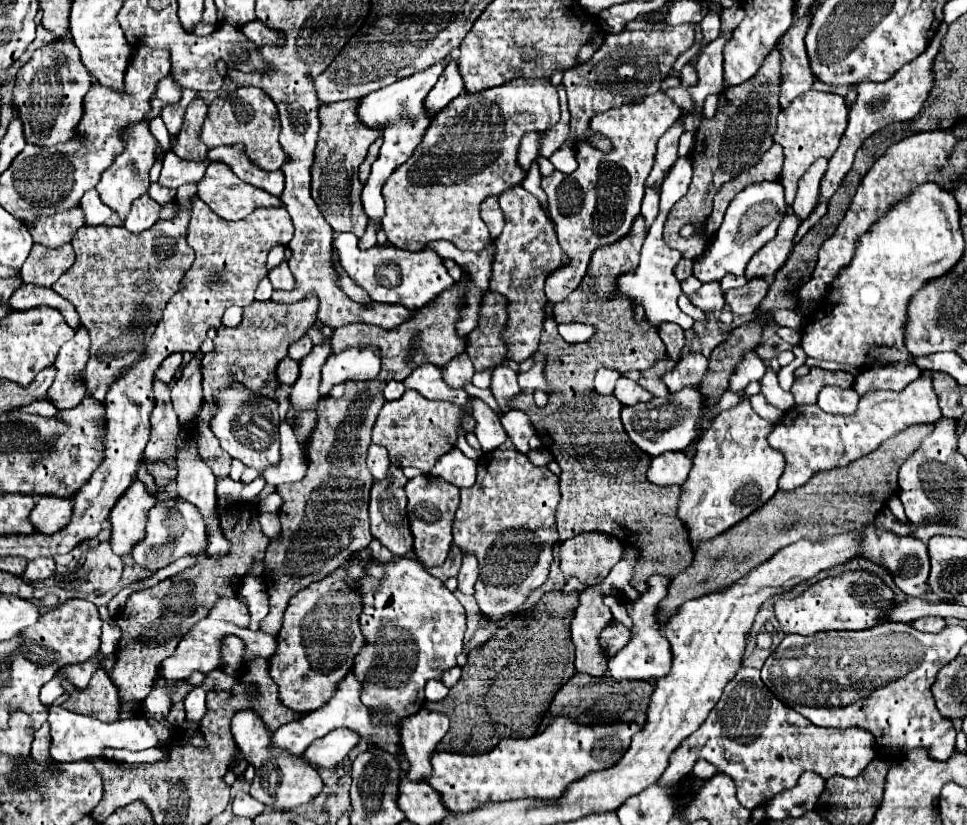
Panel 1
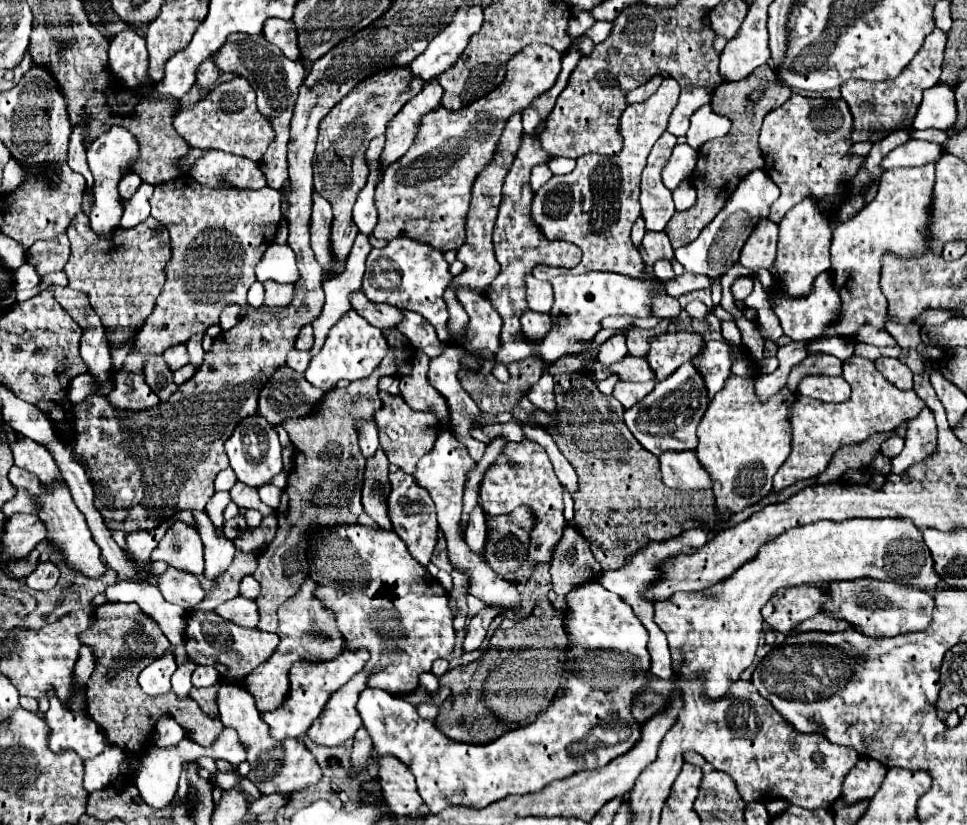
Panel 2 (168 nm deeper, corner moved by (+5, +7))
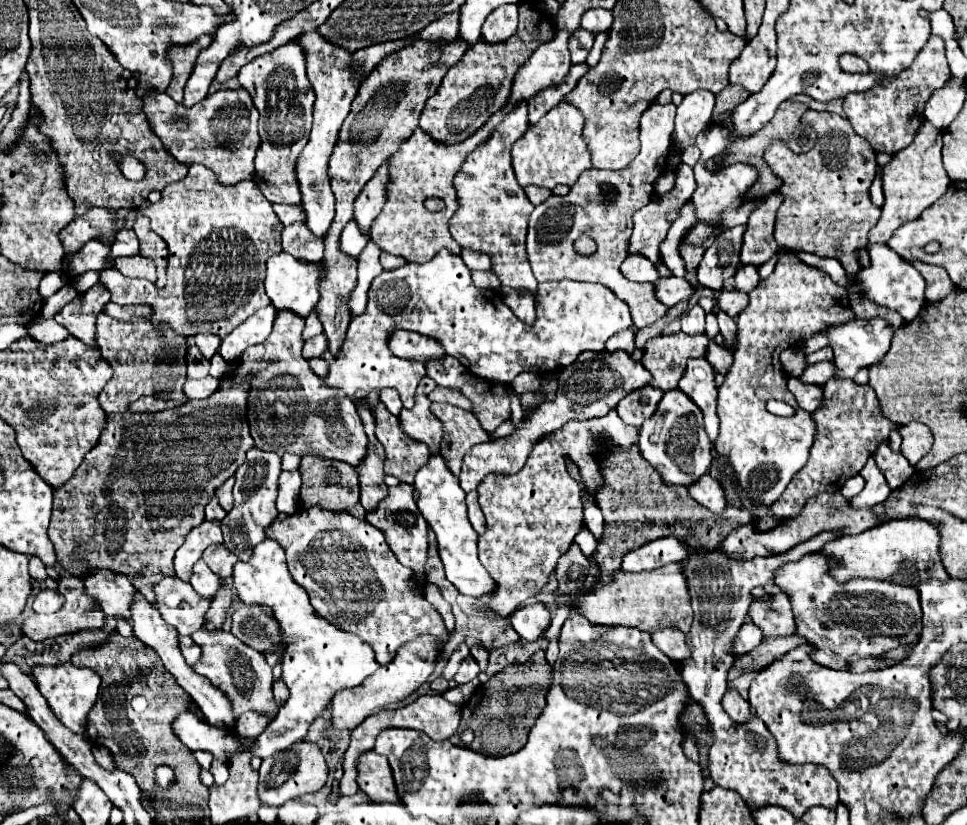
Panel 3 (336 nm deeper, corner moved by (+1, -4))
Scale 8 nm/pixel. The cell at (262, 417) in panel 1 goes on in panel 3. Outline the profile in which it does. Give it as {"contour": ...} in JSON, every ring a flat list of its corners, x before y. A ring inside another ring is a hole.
{"contour":[[255,446,251,450,247,450,245,462,243,462,243,466,239,466,239,470,235,474,235,486,233,486,235,510,227,512,227,516,223,518,221,530,223,530,225,546,231,552,235,552,241,560,245,560,249,550,265,538,263,530,277,518,275,498,277,498,277,490,279,490,279,474,281,474,281,456,259,450]]}

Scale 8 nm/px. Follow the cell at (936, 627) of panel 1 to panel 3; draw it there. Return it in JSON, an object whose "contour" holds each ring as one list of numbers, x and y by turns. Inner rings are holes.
{"contour":[[805,554,799,562,785,564,777,570,775,584,789,594,797,634,809,640,813,646,811,658,817,664,851,672,877,670,893,664,887,658,879,660,881,654,919,640,921,606,915,588,883,580,851,580,839,584,827,574,827,558,821,554]]}

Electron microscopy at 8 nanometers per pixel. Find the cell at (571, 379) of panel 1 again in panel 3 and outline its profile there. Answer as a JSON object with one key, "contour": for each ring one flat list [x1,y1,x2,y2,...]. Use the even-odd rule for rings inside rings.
{"contour":[[637,446,621,450,621,458,609,458,605,452,599,454,599,468,605,484,599,486,595,498,605,516,605,530,597,550,633,550,661,536,675,536,679,540,687,538,691,546,713,548,719,546,729,532,739,528,739,524,733,524,723,516,715,516,711,510,703,514,699,504,687,494,685,486,667,486,663,478,659,478,659,472,641,458]]}

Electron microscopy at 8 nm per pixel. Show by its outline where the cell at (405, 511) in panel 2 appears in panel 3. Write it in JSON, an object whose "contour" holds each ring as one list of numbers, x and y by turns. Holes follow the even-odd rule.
{"contour":[[409,484,389,488,389,494,379,504,379,510,375,508,373,512,367,512,367,522,387,536,387,544,391,546,391,550,403,566,411,568,415,574,425,572,425,562,429,554,429,526,423,514,419,514,419,508,413,500,413,488]]}

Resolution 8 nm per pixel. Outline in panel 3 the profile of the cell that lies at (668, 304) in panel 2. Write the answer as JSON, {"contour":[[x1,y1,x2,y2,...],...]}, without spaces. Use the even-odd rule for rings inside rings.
{"contour":[[653,102,641,116,641,152,635,156,635,160,623,168,623,170,597,170,597,168,589,168,585,170,579,180,571,186,571,190,565,196,555,196,551,194,551,198,547,198,543,204,539,204,531,218,529,218,529,234,527,234,527,256,533,268,533,274,537,278,537,282,553,282,553,280,581,280,581,282,599,282,603,286,607,286,609,290,613,290,621,300,625,300,629,304,631,310,631,318,633,324,637,328,647,328,651,324,655,324,657,320,661,320,667,314,667,306,663,306,657,298,655,298,655,284,649,282,631,282,627,278,623,278,619,266,625,262,625,258,629,256,629,240,631,240,631,218,637,210,641,210,653,196,653,186,659,174,665,172,667,168,667,156,669,156,669,148,671,148,671,134,673,134,673,120,675,120,675,104,657,104],[583,234,591,236,597,244,597,250,593,254,579,254,575,252,575,240,581,238]]}

